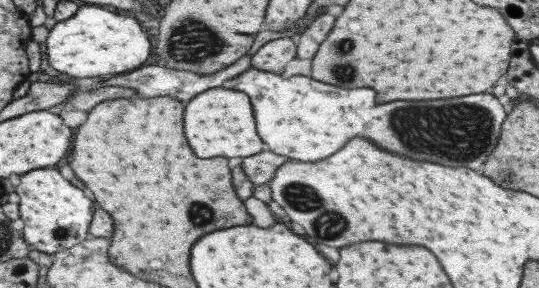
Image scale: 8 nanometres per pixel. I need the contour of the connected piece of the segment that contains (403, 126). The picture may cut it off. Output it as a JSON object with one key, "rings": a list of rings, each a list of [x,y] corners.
{"rings":[[[243,70],[239,76],[232,79],[231,89],[243,91],[253,107],[255,127],[259,139],[269,145],[269,151],[300,162],[323,159],[337,149],[341,149],[351,137],[367,137],[375,141],[375,145],[421,161],[431,161],[439,165],[451,167],[469,167],[477,169],[487,159],[494,148],[500,134],[501,122],[506,114],[497,98],[492,94],[467,95],[453,97],[443,101],[391,101],[383,105],[373,103],[373,89],[337,89],[325,85],[309,76],[293,76],[284,79],[281,74],[268,73],[267,70]]]}

